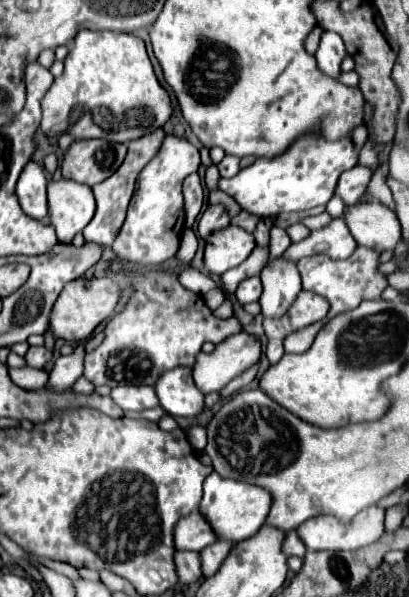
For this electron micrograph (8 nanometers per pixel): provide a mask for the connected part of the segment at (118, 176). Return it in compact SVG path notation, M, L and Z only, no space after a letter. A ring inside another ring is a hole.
M155 130L153 134L147 134L147 136L139 138L139 140L133 140L129 144L129 152L127 152L127 158L123 160L123 164L107 180L103 180L103 182L93 186L93 194L95 194L95 200L97 200L97 212L95 212L93 220L83 230L87 242L99 242L103 246L111 246L113 244L113 240L119 234L121 224L125 220L125 212L127 212L133 188L135 188L135 180L137 180L139 172L145 168L145 164L155 156L155 152L159 150L163 138L165 138L165 132L163 130Z

